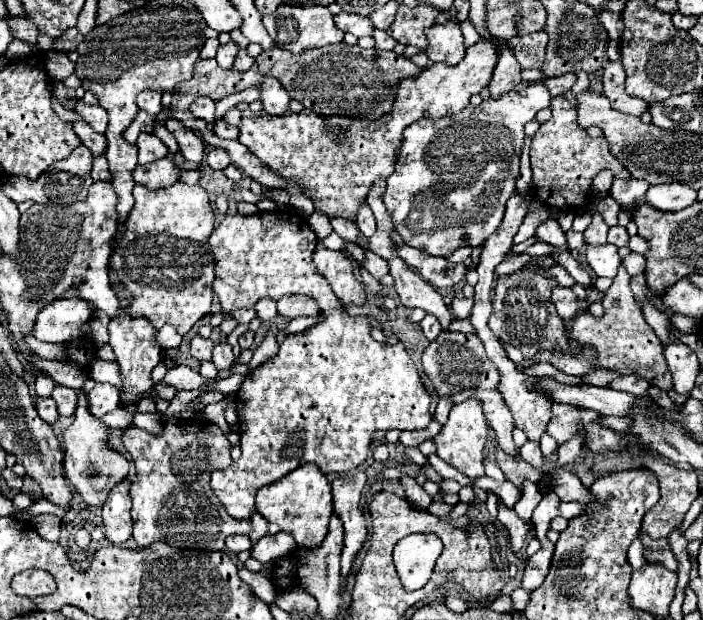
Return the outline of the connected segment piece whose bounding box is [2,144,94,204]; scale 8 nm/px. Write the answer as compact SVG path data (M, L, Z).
M76 146L72 150L72 154L60 162L54 162L50 166L50 170L44 170L36 180L28 180L28 178L10 178L6 176L2 182L4 194L20 204L24 200L32 200L32 202L42 202L42 204L50 204L50 202L60 202L60 204L72 204L76 200L84 200L88 194L88 188L92 186L92 178L90 178L90 170L92 170L92 154L86 146Z

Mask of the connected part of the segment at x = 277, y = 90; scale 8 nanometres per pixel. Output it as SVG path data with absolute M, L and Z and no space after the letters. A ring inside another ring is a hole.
M264 78L264 82L260 84L260 94L262 94L262 104L264 110L268 114L284 114L288 110L290 104L290 96L288 92L282 88L282 84L274 78Z

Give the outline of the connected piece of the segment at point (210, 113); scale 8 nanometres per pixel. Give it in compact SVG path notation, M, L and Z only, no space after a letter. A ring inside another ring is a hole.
M196 98L194 104L190 106L190 112L200 118L200 120L206 120L208 124L212 124L216 118L214 118L214 102L210 98Z

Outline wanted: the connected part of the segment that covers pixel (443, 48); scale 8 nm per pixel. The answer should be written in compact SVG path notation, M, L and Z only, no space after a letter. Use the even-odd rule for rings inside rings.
M448 20L446 24L434 24L426 30L428 38L428 58L430 62L444 62L444 64L458 64L466 56L464 36L460 32L460 24Z

